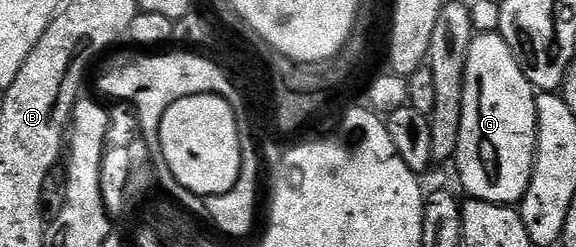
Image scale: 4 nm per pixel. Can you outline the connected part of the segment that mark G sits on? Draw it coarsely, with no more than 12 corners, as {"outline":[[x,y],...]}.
{"outline":[[500,33],[474,34],[455,156],[466,196],[520,204],[537,95]]}

